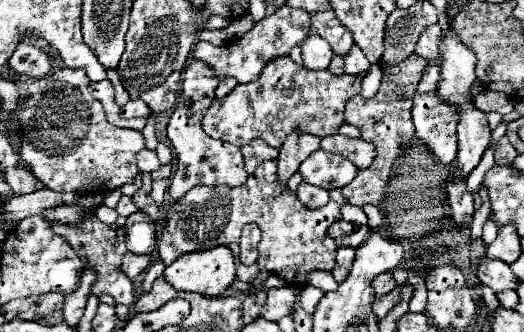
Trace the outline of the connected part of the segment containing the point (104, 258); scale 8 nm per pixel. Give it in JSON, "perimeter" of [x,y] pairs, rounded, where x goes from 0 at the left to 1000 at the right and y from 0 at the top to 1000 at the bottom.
{"perimeter":[[[181,645],[170,651],[155,681],[128,681],[128,675],[101,675],[101,693],[128,717],[128,729],[139,741],[139,753],[151,765],[155,783],[162,783],[162,807],[185,813],[185,855],[177,855],[177,886],[208,880],[223,916],[254,922],[258,916],[258,886],[254,886],[254,855],[250,843],[231,819],[231,777],[239,771],[239,693],[227,681],[208,681],[197,675]]]}

